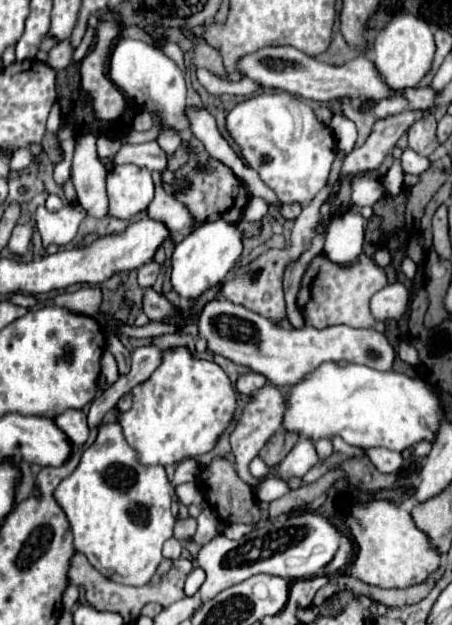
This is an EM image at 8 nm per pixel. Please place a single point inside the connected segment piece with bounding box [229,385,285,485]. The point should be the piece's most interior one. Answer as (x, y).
(262, 416)

